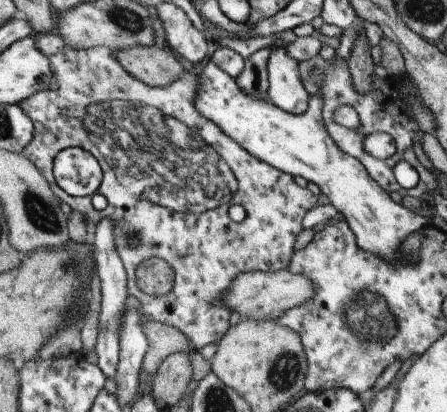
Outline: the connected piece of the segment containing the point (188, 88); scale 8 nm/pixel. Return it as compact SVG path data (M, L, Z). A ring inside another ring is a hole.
M55 32L42 33L36 36L35 40L38 49L48 58L52 74L51 77L55 78L56 90L52 88L46 88L38 90L36 94L28 96L25 100L20 100L17 104L26 112L26 115L30 118L33 125L33 138L30 144L28 144L22 154L25 158L28 158L38 171L42 174L42 177L50 184L50 190L54 192L61 202L66 203L74 211L82 213L85 217L85 222L92 221L96 224L100 224L102 220L110 220L114 222L114 246L116 246L116 252L122 264L124 266L127 275L127 293L136 297L146 314L148 321L162 322L162 324L168 324L173 328L178 328L186 338L188 338L188 344L190 344L191 350L200 351L204 346L208 344L220 343L220 340L225 336L225 333L229 330L229 319L230 312L226 306L222 306L222 292L226 292L226 288L230 288L230 284L234 282L234 276L243 274L244 272L253 271L280 271L286 270L288 264L290 264L290 258L294 256L294 242L296 242L296 236L303 230L302 219L306 216L306 212L311 208L318 207L318 198L314 192L308 190L308 188L302 188L297 186L294 182L294 177L279 172L274 166L269 166L266 162L260 162L258 158L250 156L244 148L240 148L234 140L231 140L223 134L218 126L212 124L210 120L206 120L200 112L196 112L194 108L194 94L196 94L196 84L198 84L198 74L194 72L186 72L182 77L173 84L166 87L152 87L147 86L124 71L124 68L120 66L114 51L102 46L88 49L74 49L66 44L62 44L62 38L58 38ZM69 147L79 147L87 152L90 152L98 163L100 164L103 172L103 180L97 194L106 197L108 206L104 210L96 210L92 206L92 195L86 197L72 197L68 196L58 184L56 184L53 176L53 163L54 158L62 152L62 150L68 149ZM234 205L240 205L246 210L246 218L240 223L233 222L229 216L229 208ZM148 258L164 258L174 270L176 270L176 286L164 294L164 296L148 296L144 294L138 286L136 286L136 268L148 260Z

